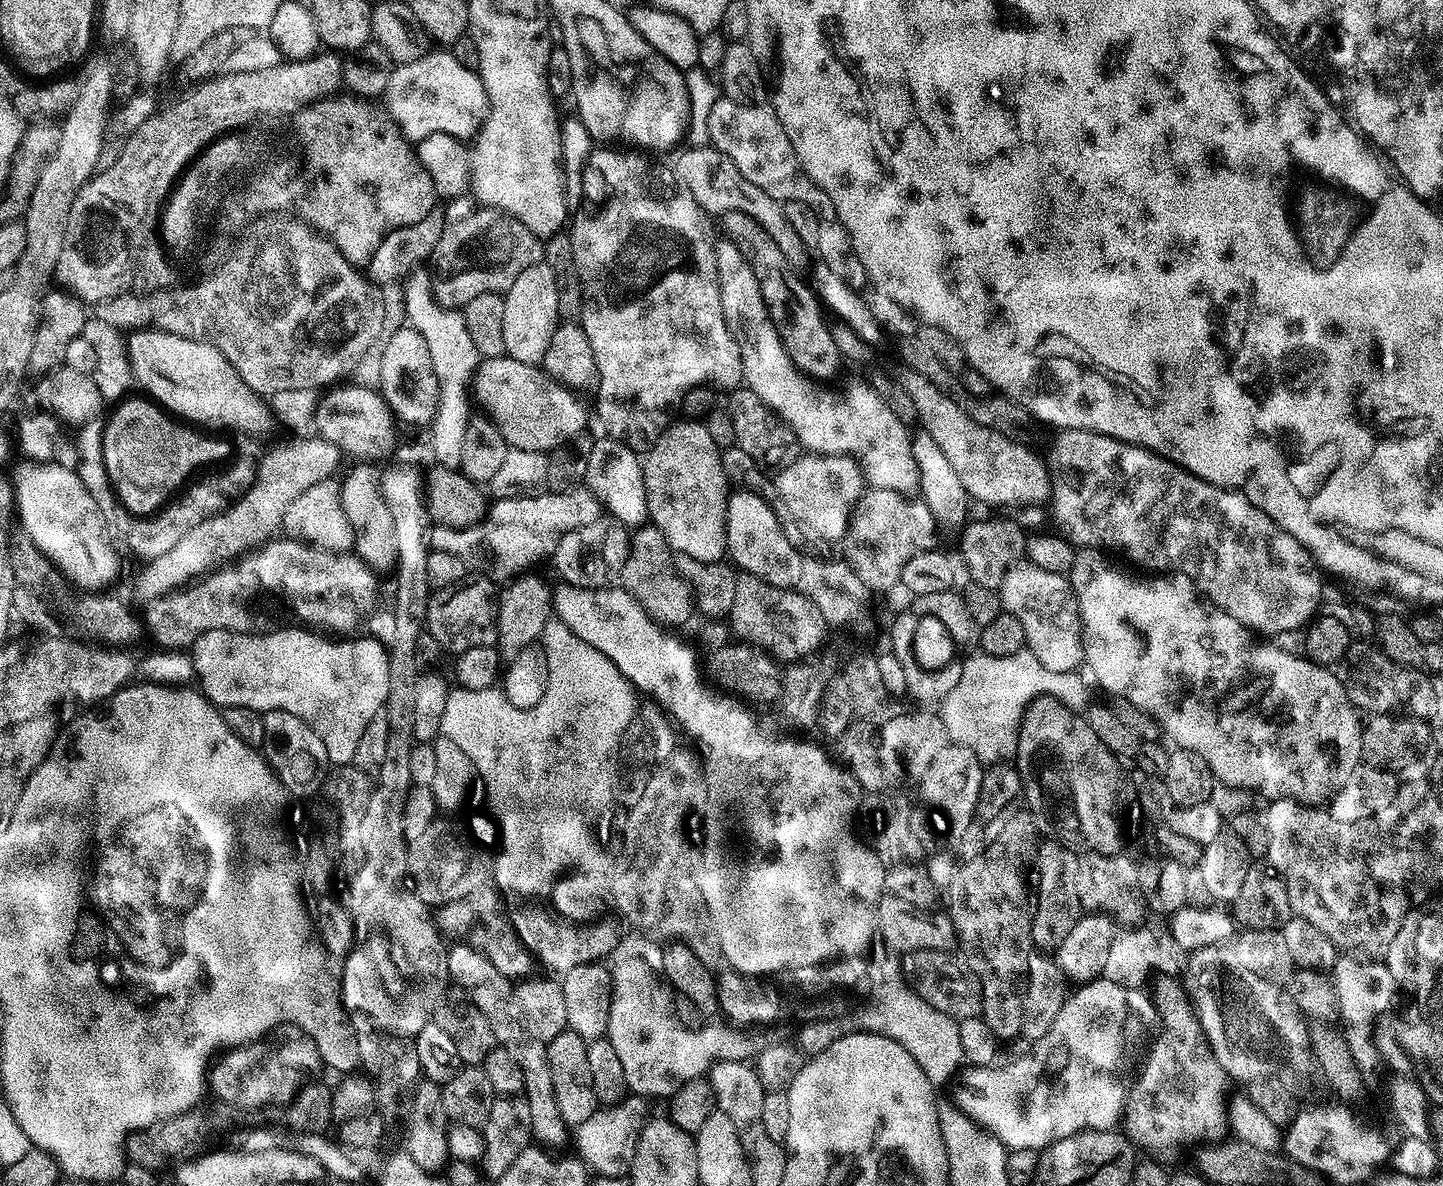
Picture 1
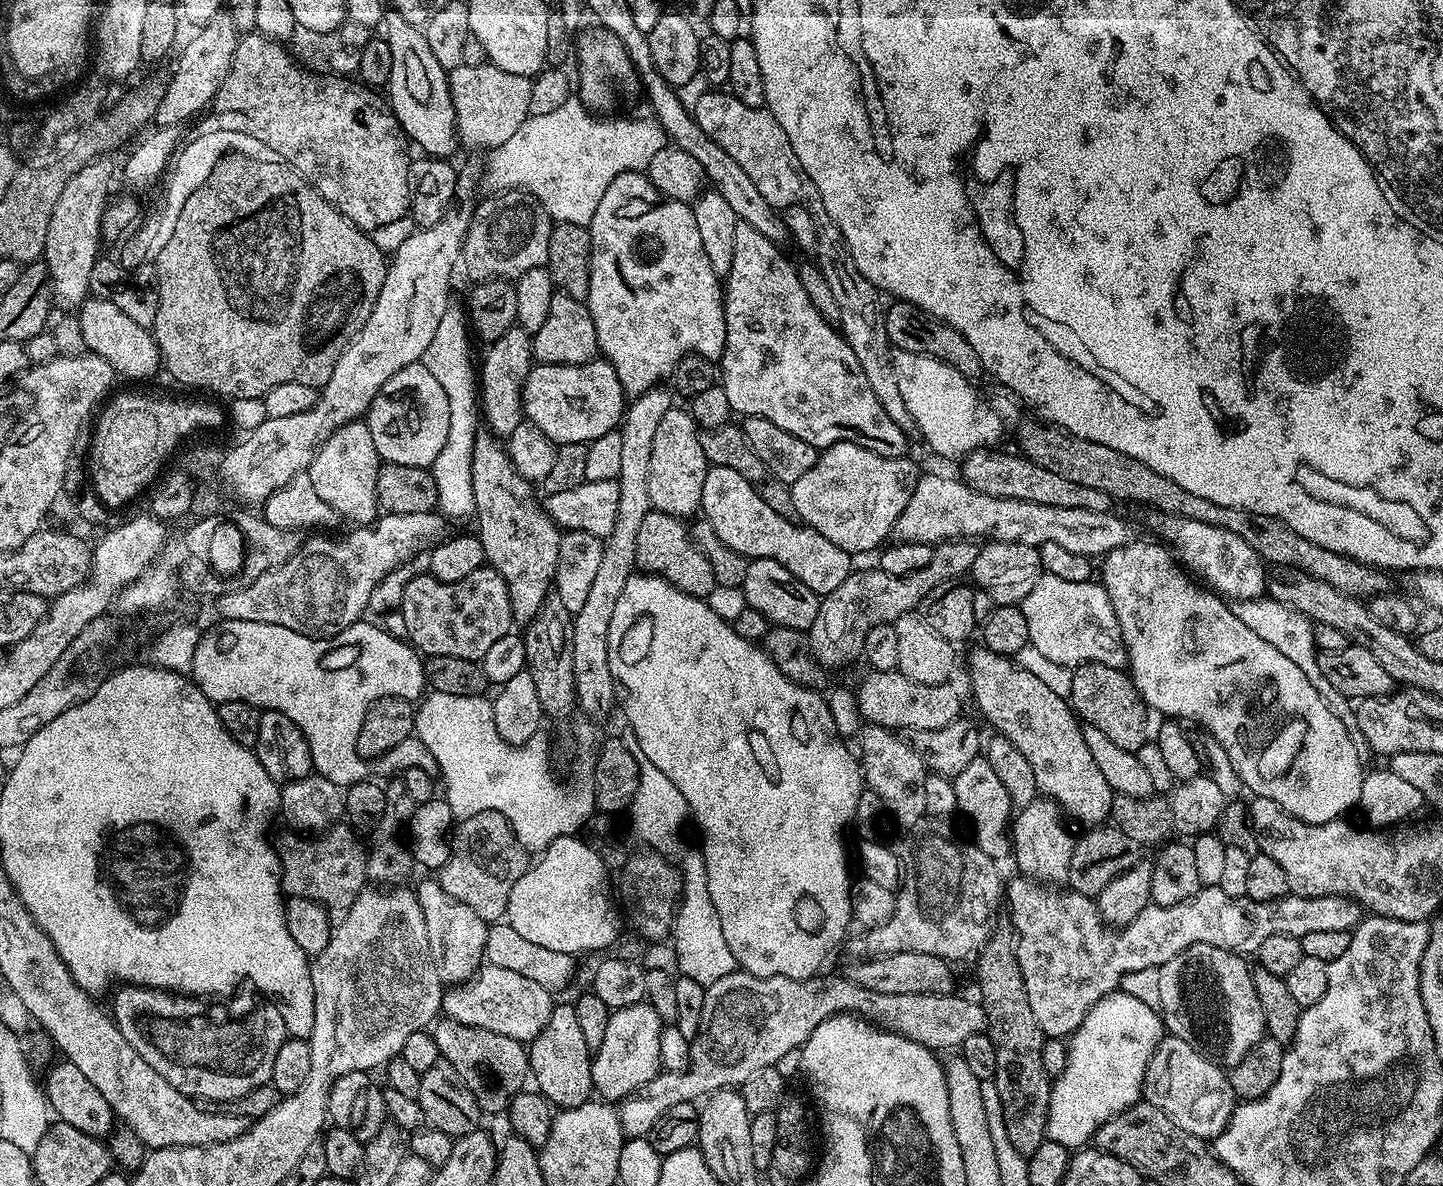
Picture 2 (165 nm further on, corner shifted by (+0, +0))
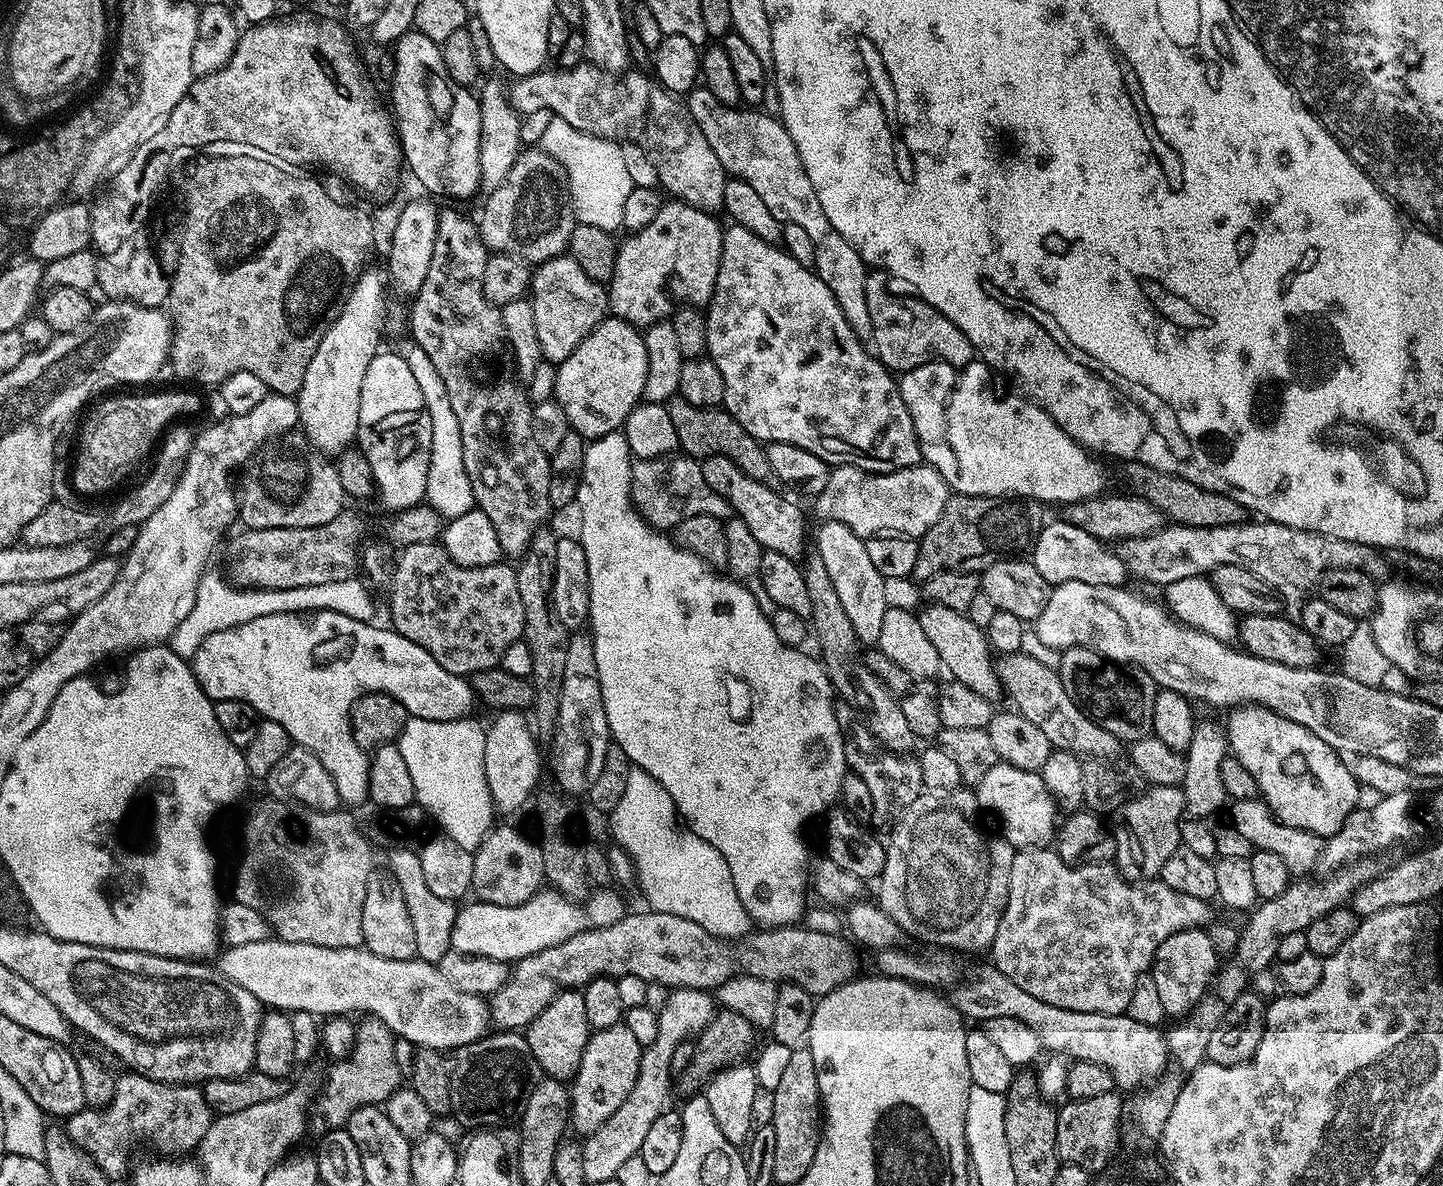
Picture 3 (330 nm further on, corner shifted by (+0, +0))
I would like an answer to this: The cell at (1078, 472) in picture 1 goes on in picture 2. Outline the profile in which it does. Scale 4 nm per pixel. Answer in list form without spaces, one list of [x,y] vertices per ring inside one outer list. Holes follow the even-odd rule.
[[[1164,512],[1152,514],[1148,524],[1165,545],[1174,549],[1175,559],[1189,573],[1198,572],[1205,576],[1208,579],[1207,585],[1217,593],[1233,601],[1258,599],[1265,595],[1266,564],[1250,546],[1250,542],[1246,542],[1246,538],[1240,538],[1230,530],[1222,530],[1222,526],[1210,526],[1206,522],[1168,516]]]

